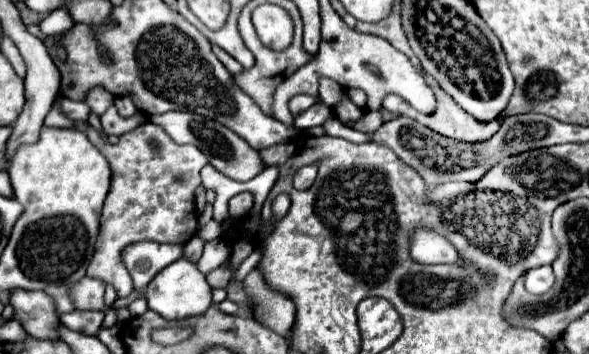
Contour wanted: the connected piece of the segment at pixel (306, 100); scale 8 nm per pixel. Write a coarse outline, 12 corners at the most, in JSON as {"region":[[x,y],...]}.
{"region":[[298,96],[290,100],[290,112],[306,112],[320,96]]}

